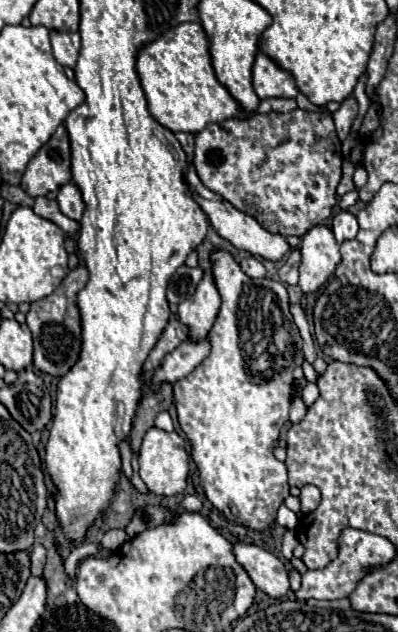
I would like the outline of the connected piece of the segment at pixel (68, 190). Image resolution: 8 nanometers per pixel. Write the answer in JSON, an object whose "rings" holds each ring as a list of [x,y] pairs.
{"rings":[[[66,183],[60,187],[58,191],[58,203],[60,203],[60,209],[66,217],[74,219],[74,221],[80,221],[82,219],[82,213],[84,213],[84,199],[80,195],[80,189],[76,187],[76,183]]]}

